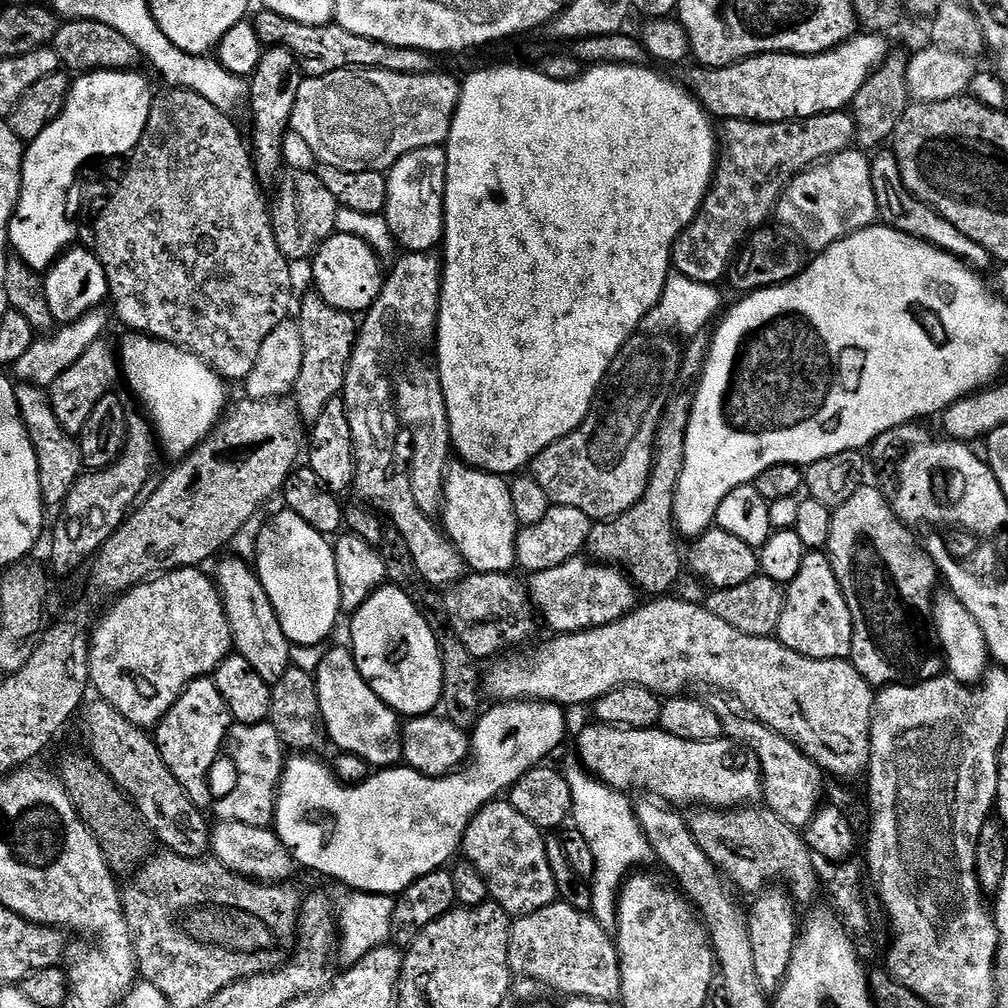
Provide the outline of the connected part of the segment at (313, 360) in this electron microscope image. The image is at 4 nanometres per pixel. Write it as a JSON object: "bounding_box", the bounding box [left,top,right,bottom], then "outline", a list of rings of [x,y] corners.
{"bounding_box":[292,290,358,426],"outline":[[[314,290],[309,292],[301,304],[300,301],[298,304],[300,314],[297,313],[296,321],[303,344],[303,360],[292,392],[301,423],[313,426],[319,420],[328,402],[343,393],[345,372],[352,356],[358,322],[351,313],[338,311],[330,306],[318,292]]]}

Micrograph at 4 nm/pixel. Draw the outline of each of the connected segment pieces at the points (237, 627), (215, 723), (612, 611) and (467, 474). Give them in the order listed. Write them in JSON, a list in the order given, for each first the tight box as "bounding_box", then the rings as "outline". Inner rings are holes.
[{"bounding_box":[214,558,292,684],"outline":[[[228,558],[219,564],[216,572],[214,571],[214,582],[223,599],[235,651],[252,666],[266,684],[277,684],[282,680],[282,675],[286,674],[288,667],[291,667],[292,644],[286,638],[273,604],[253,567],[238,558]]]},{"bounding_box":[154,677,233,810],"outline":[[[204,677],[188,684],[178,702],[155,729],[154,742],[158,745],[163,762],[198,809],[206,810],[206,807],[209,809],[213,805],[214,795],[208,774],[233,724],[233,716],[213,679]]]},{"bounding_box":[526,556,638,634],"outline":[[[582,556],[568,559],[550,570],[531,573],[528,580],[526,591],[531,605],[556,634],[612,624],[638,606],[638,590],[621,570],[588,561]]]},{"bounding_box":[440,468,520,574],"outline":[[[466,468],[447,473],[440,518],[447,537],[473,573],[505,574],[515,567],[520,525],[514,514],[511,485],[503,477]]]}]

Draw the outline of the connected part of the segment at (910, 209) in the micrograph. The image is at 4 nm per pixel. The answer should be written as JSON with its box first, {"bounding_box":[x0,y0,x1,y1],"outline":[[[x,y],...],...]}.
{"bounding_box":[871,151,994,270],"outline":[[[877,151],[871,157],[874,194],[880,207],[879,219],[888,227],[904,232],[906,236],[925,240],[926,243],[933,244],[935,248],[940,248],[943,252],[949,252],[951,256],[959,256],[965,264],[977,270],[985,270],[984,268],[994,264],[994,257],[982,245],[966,238],[966,234],[962,234],[962,230],[958,230],[953,224],[946,222],[946,218],[942,218],[937,212],[933,212],[917,196],[910,194],[910,190],[902,182],[902,170],[896,161],[897,153],[895,151],[884,151]]]}

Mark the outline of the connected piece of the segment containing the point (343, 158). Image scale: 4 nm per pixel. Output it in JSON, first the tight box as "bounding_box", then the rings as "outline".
{"bounding_box":[290,68,461,173],"outline":[[[381,68],[334,70],[325,76],[310,76],[302,80],[290,128],[316,152],[317,161],[387,173],[398,159],[412,151],[441,147],[447,143],[461,87],[459,79],[438,72],[408,75]]]}

